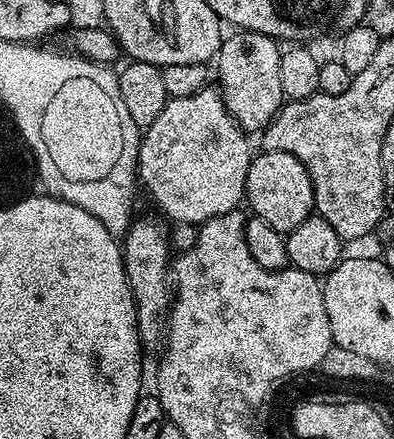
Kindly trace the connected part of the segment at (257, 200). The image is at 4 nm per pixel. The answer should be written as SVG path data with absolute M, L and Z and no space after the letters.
M261 150L246 173L246 203L252 206L251 214L266 221L270 229L287 233L298 229L314 211L314 189L306 165L290 153Z

